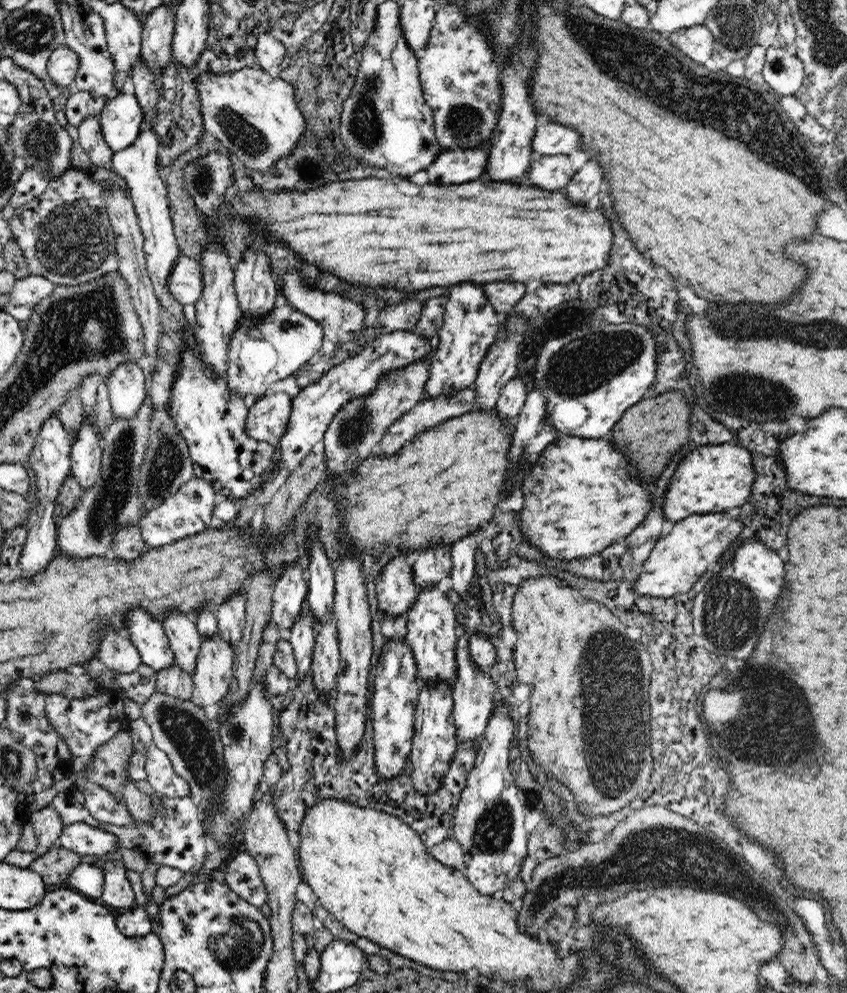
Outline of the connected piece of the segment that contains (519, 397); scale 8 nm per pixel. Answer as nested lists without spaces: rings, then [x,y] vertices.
[[[515,375],[500,389],[500,394],[494,410],[504,421],[515,421],[522,412],[525,398],[528,394],[527,385],[520,376]]]

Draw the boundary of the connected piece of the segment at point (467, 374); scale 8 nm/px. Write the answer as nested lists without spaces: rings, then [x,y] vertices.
[[[466,281],[448,288],[444,324],[439,330],[434,352],[430,357],[430,376],[422,398],[447,395],[461,388],[472,387],[482,360],[501,328],[502,315],[488,301],[484,289],[478,283]]]

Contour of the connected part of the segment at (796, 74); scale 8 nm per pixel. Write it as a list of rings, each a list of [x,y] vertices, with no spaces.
[[[776,44],[770,46],[766,52],[766,62],[763,65],[764,70],[762,70],[764,80],[778,94],[784,94],[784,96],[796,94],[802,86],[804,66],[788,50],[774,48],[774,46]]]

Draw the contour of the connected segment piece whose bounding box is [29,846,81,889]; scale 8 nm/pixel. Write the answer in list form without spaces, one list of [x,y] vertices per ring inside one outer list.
[[[53,846],[41,857],[34,859],[29,869],[37,872],[51,889],[56,884],[65,882],[80,863],[79,854],[60,846]]]

